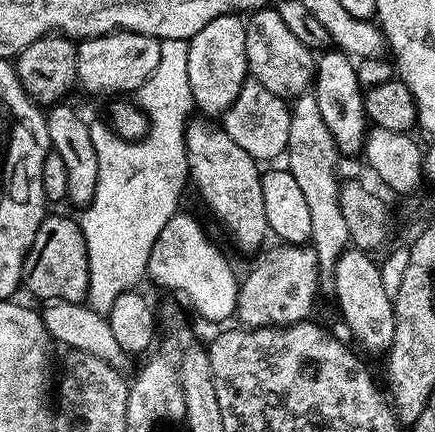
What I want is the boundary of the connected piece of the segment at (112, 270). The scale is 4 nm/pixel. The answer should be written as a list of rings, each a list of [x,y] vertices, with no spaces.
[[[162,39],[161,60],[149,76],[145,85],[137,91],[137,105],[147,118],[147,132],[142,138],[128,140],[119,137],[106,121],[90,123],[93,136],[93,148],[97,148],[97,192],[93,200],[82,211],[81,225],[87,259],[89,260],[89,288],[86,301],[92,310],[107,316],[113,308],[113,302],[126,290],[134,290],[139,281],[147,274],[150,250],[160,235],[165,224],[169,223],[180,209],[179,193],[183,185],[189,182],[189,167],[187,165],[187,123],[193,114],[191,89],[189,88],[189,52],[188,40]]]

